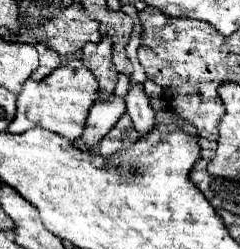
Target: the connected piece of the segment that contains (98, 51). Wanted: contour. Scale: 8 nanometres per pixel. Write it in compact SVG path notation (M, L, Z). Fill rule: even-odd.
M101 36L101 42L97 44L87 42L81 50L81 60L95 74L99 82L99 100L109 98L115 90L117 70L113 68L111 54L113 54L113 42L109 40L109 36Z

